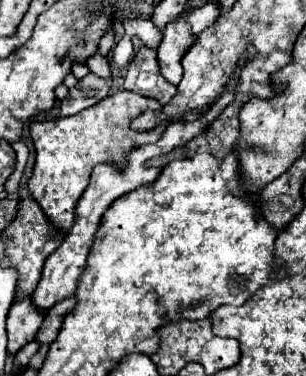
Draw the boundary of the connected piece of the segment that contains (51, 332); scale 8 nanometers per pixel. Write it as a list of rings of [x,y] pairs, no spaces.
[[[71,296],[71,298],[67,298],[67,300],[57,302],[57,304],[45,314],[43,324],[41,324],[41,328],[39,328],[37,336],[35,336],[35,340],[37,340],[41,346],[43,346],[43,344],[51,344],[51,342],[57,338],[59,328],[61,328],[61,324],[63,324],[63,318],[65,318],[67,310],[71,310],[73,306],[75,306],[75,298]]]

